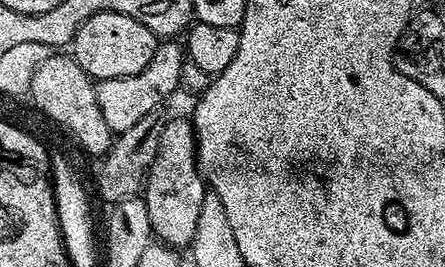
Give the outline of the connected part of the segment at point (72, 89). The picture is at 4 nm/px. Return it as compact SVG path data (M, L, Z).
M54 53L42 65L38 65L38 73L34 73L30 99L48 119L53 119L60 127L65 127L86 150L92 155L104 157L113 144L114 132L106 125L106 117L102 117L102 109L98 109L96 83L76 64L68 53Z

